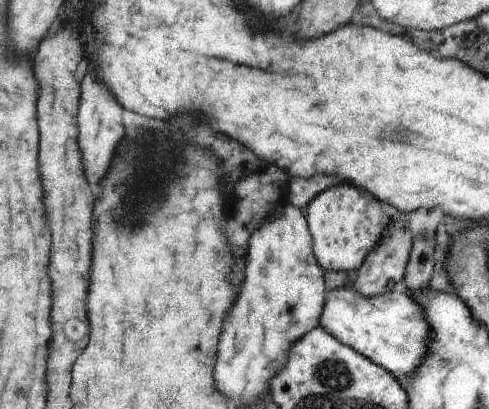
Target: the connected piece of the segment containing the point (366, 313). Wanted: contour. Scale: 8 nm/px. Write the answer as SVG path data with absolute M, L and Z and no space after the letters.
M351 288L330 290L328 302L320 317L324 328L344 346L384 367L400 382L412 378L425 364L433 342L433 334L425 310L413 298L394 291L364 298Z

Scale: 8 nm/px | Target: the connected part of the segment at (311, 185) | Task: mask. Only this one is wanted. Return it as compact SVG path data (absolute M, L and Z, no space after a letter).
M326 174L312 178L291 178L288 202L292 206L298 206L298 210L304 210L318 194L328 190L336 182L335 176L326 176Z

